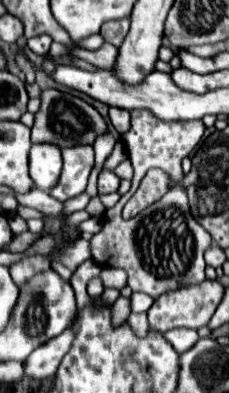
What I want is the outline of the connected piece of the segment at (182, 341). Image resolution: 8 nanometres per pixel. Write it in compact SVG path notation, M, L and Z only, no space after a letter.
M171 329L171 331L165 333L165 339L171 341L171 345L177 353L183 353L183 351L187 351L195 345L199 335L193 329Z

